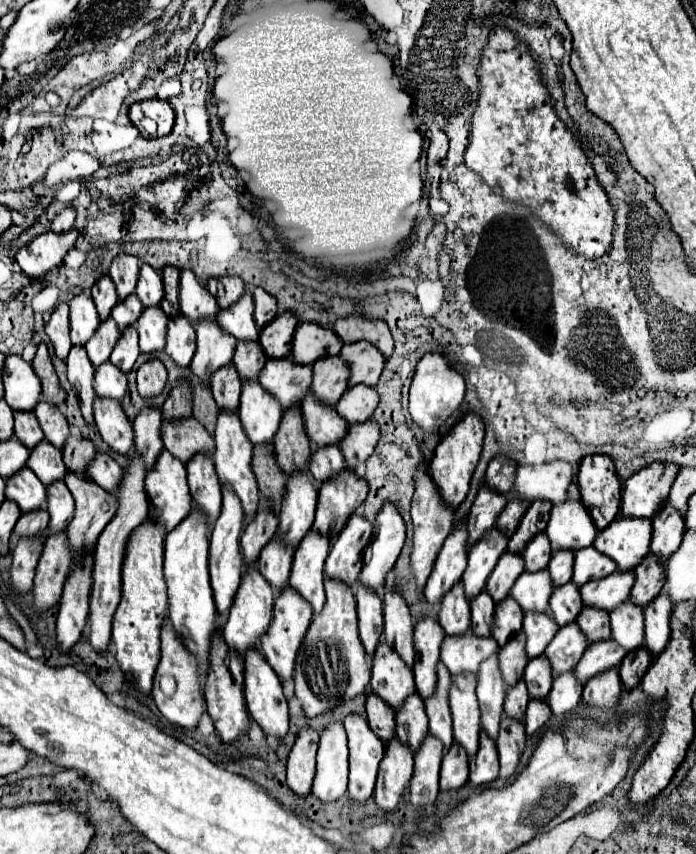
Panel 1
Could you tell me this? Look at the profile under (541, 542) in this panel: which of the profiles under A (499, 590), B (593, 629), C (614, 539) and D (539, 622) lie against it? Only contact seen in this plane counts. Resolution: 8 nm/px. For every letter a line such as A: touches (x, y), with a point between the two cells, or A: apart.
A: touches (523, 562)
B: apart
C: apart
D: apart

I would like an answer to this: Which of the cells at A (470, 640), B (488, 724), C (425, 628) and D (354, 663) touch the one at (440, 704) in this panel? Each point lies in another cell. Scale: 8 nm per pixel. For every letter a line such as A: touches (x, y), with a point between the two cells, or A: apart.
A: touches (446, 668)
B: apart
C: touches (436, 683)
D: apart

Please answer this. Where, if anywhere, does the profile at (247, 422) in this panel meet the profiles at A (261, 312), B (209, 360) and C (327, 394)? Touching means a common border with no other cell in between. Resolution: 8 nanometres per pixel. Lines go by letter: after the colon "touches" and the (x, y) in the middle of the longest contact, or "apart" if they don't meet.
A: apart
B: apart
C: apart

